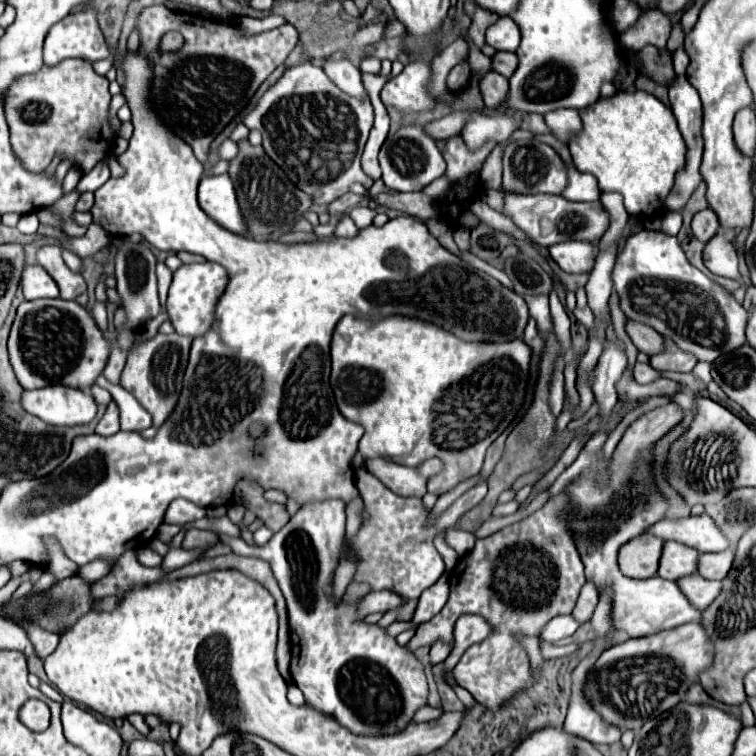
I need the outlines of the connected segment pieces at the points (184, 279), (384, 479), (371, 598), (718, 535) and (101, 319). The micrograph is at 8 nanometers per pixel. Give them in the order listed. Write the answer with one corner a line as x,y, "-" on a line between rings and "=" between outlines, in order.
202,262
202,264
180,266
174,272
174,280
166,302
166,310
170,314
170,322
174,330
182,336
192,336
192,338
208,332
214,320
214,306
222,296
222,292
226,290
226,284
228,284
228,274
220,264
=
384,458
366,460
366,470
374,474
392,492
400,496
418,496
418,498
426,494
428,476
438,472
432,460
422,466
408,468
408,466
394,464
392,460
384,460
=
370,592
364,596
364,600
360,602
358,606
358,612
360,616
368,616
372,612
388,612
388,610
394,610
398,606
406,604
406,600
394,592
=
708,514
688,516
680,520
664,518
652,524
648,532
662,540
674,540
696,548
698,552
720,552
730,546
728,538
720,532
720,528
716,528
716,522
=
96,302
94,310
92,310
92,316
94,316
96,324
100,326
100,330
106,334
106,304
104,302

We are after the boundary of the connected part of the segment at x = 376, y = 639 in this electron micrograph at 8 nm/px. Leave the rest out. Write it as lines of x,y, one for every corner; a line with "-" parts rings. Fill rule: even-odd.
338,498
304,504
290,518
290,522
272,536
268,544
254,548
248,546
242,538
234,538
230,546
238,554
262,558
272,566
272,572
288,604
290,640
292,640
290,674
294,684
304,692
306,704
318,712
336,718
352,734
392,736
396,732
402,732
412,722
412,716
416,714
418,708
426,706
428,684
424,676
424,666
408,648
400,646
394,638
390,638
384,628
378,628
376,624
364,624
362,618
356,616
356,604
342,606
340,602
332,600
332,576
336,570
336,558
340,556
340,546
344,538
344,522
346,522
344,510
346,504
344,500

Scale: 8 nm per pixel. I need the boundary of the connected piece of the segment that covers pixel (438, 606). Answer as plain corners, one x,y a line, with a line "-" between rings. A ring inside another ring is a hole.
442,576
436,584
432,584
422,592
411,621
414,624
422,624
430,620
434,614
438,614
444,608
446,600
448,600
448,580
446,576

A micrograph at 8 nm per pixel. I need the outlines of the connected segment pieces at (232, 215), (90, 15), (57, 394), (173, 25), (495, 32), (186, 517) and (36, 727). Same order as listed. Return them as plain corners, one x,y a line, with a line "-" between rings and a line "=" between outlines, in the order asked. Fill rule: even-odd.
228,174
204,176
198,186
198,202
202,210
226,230
232,230
234,234
248,232
=
92,8
68,14
50,28
44,42
44,64
54,66
66,58
112,60
112,52
98,28
=
46,386
22,394
26,412
52,426
82,426
94,420
96,402
90,392
68,386
=
166,6
144,8
138,14
136,30
140,30
140,54
150,60
152,68
148,96
152,110
194,150
202,164
208,160
212,140
238,116
238,106
240,112
248,106
260,84
276,66
284,64
298,42
298,32
292,24
260,34
244,34
232,22
184,10
174,12
-
172,30
184,36
184,44
176,52
162,52
160,40
=
510,16
498,18
498,22
486,30
486,44
490,44
496,50
516,52
520,46
518,24
=
176,498
168,506
168,510
164,514
164,522
166,524
190,524
190,522
200,520
204,516
206,516
206,508
200,508
184,498
=
28,700
19,710
20,721
35,732
49,727
49,707
43,701

